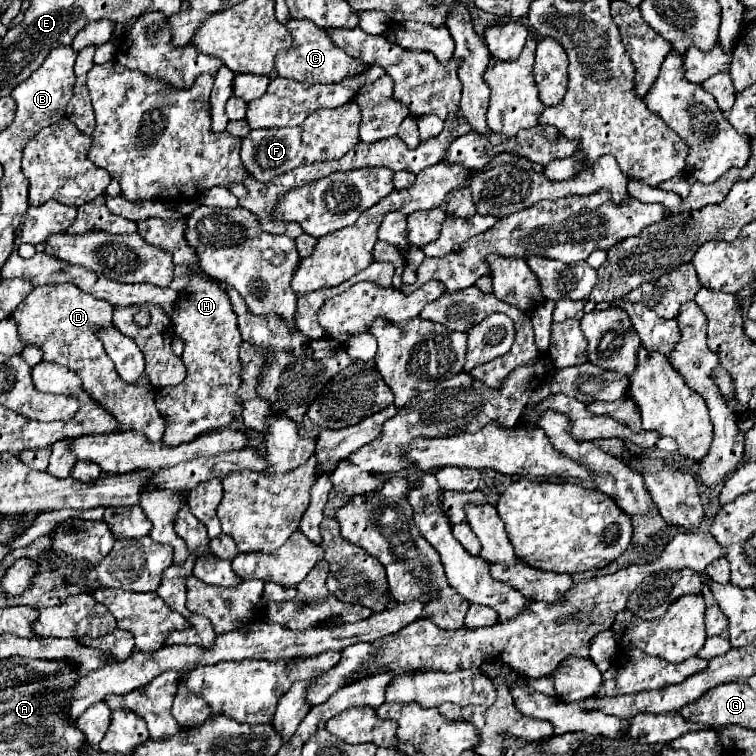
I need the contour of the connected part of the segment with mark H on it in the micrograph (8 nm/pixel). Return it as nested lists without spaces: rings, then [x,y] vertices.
[[[192,276],[188,288],[182,290],[178,304],[180,310],[174,314],[172,322],[174,326],[180,326],[180,336],[184,342],[182,362],[186,364],[188,372],[182,384],[156,390],[156,408],[170,420],[162,438],[162,442],[168,446],[178,446],[194,440],[200,434],[222,430],[232,420],[242,416],[242,408],[236,402],[236,390],[242,382],[242,364],[238,358],[242,338],[238,334],[230,298],[222,288],[218,288],[216,280]]]

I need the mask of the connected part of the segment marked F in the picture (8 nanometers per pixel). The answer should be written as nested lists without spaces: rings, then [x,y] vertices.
[[[348,102],[340,108],[316,110],[300,126],[294,128],[252,130],[250,136],[246,136],[242,142],[240,150],[242,164],[250,176],[268,182],[302,164],[340,158],[358,144],[358,128],[360,128],[360,106],[356,102]]]

